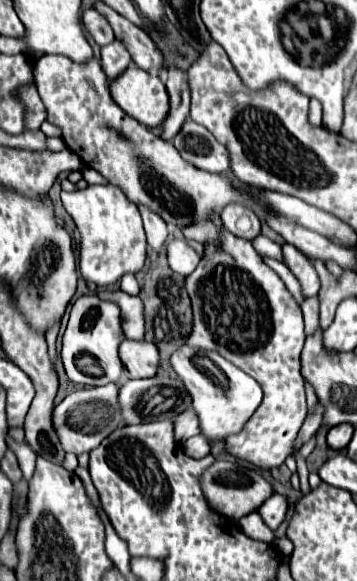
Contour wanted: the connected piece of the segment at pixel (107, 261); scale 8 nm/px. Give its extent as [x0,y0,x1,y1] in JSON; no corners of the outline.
[62,186,146,286]

